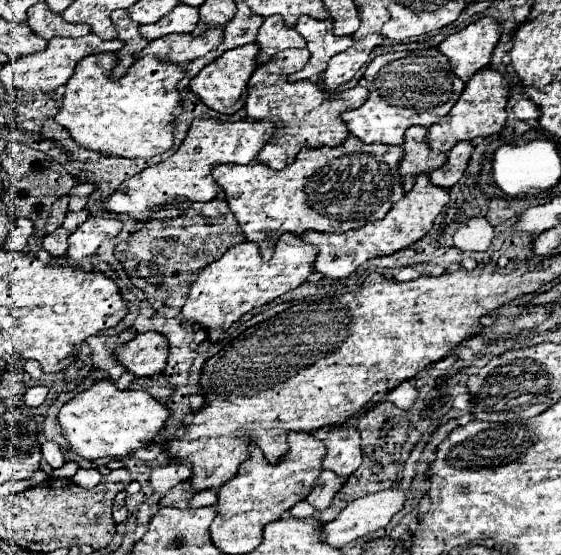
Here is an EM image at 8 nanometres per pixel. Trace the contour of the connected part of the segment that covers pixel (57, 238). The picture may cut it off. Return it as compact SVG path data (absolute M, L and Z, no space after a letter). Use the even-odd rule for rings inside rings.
M60 228L60 232L52 232L52 234L46 234L44 240L42 240L42 248L48 250L52 256L64 256L66 254L66 248L68 248L68 230Z

